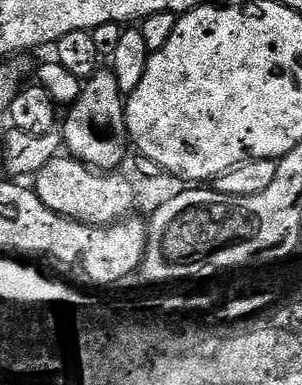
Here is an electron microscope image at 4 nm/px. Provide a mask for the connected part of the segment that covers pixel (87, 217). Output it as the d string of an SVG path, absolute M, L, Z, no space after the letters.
M57 157L33 176L33 190L53 213L64 215L91 227L109 227L132 214L135 207L135 187L123 173L104 173L80 163L74 157Z

